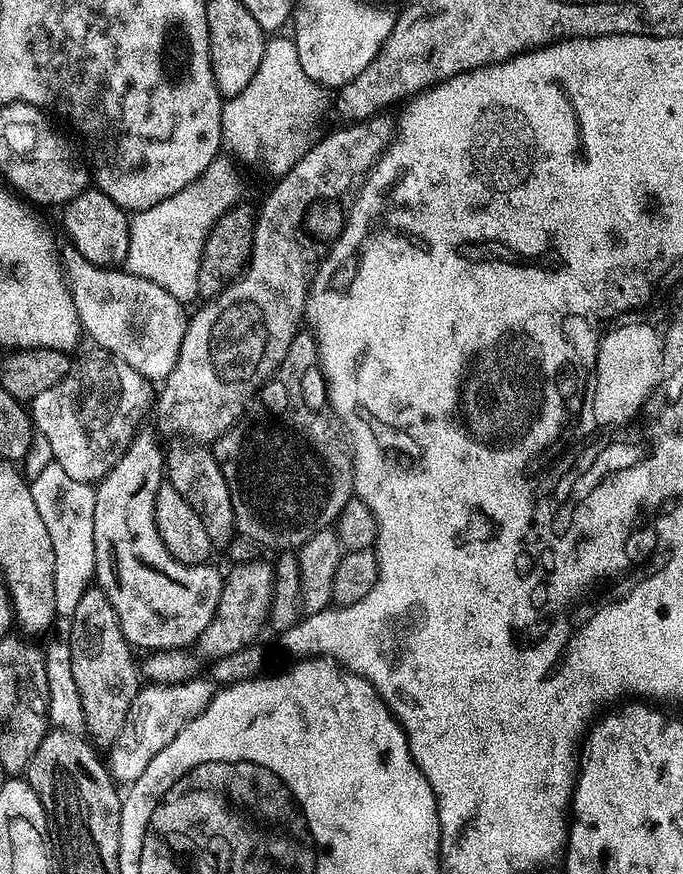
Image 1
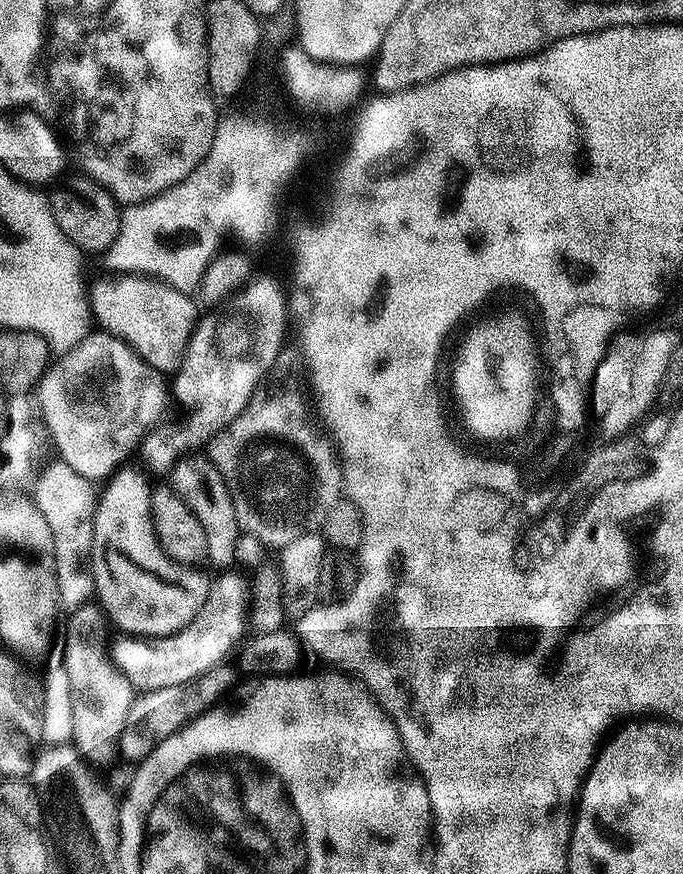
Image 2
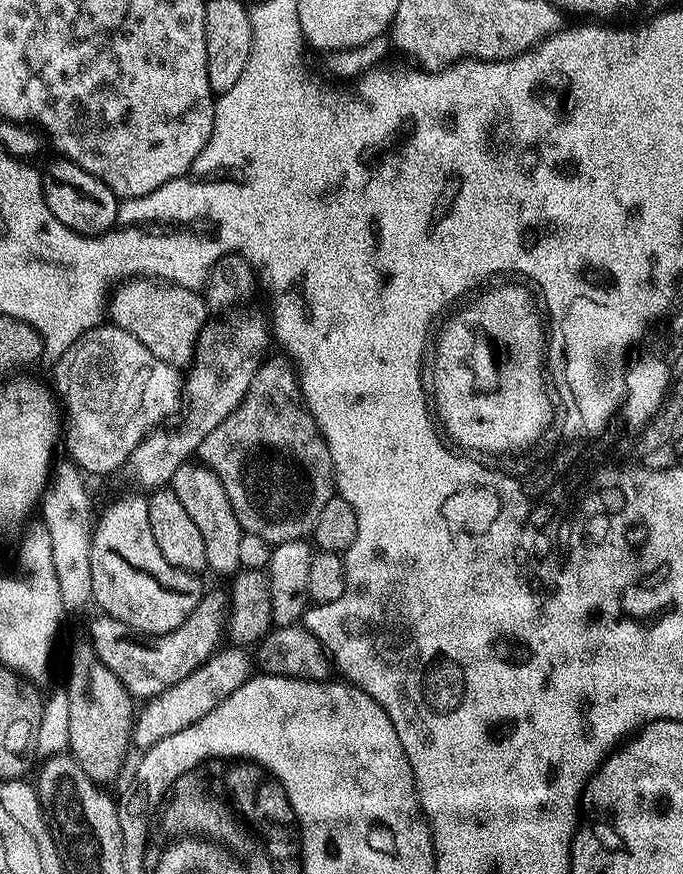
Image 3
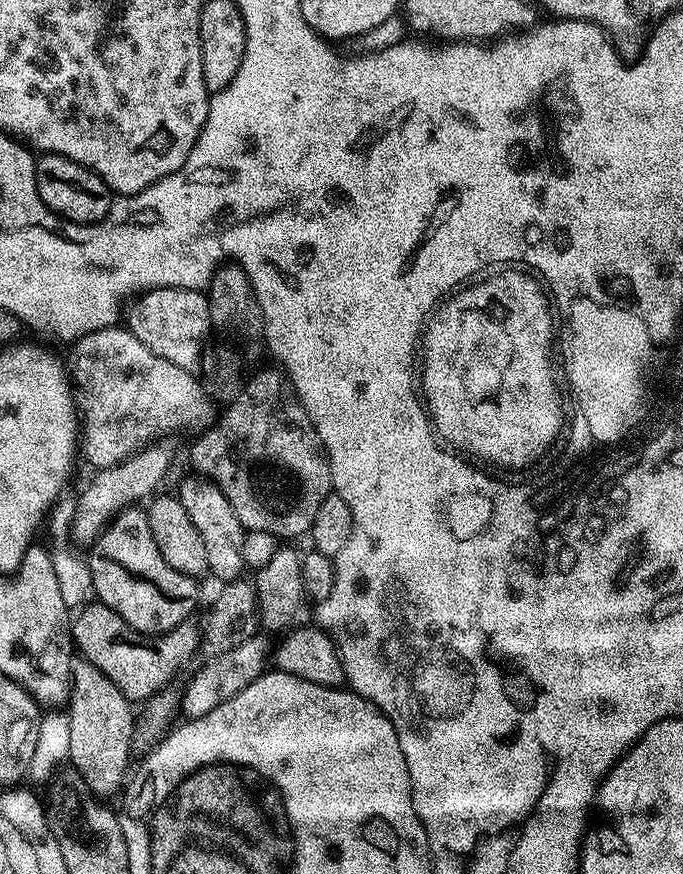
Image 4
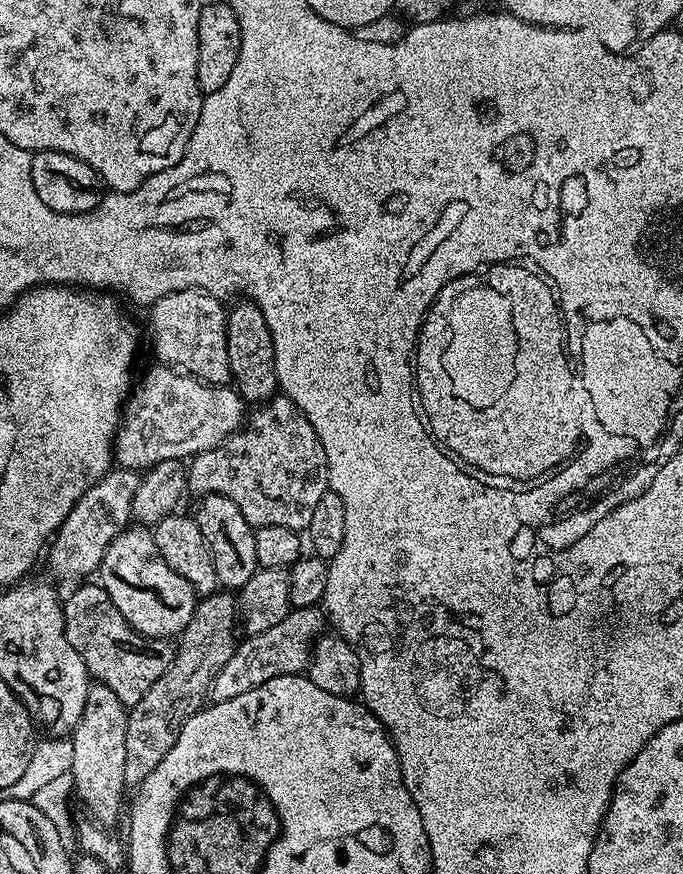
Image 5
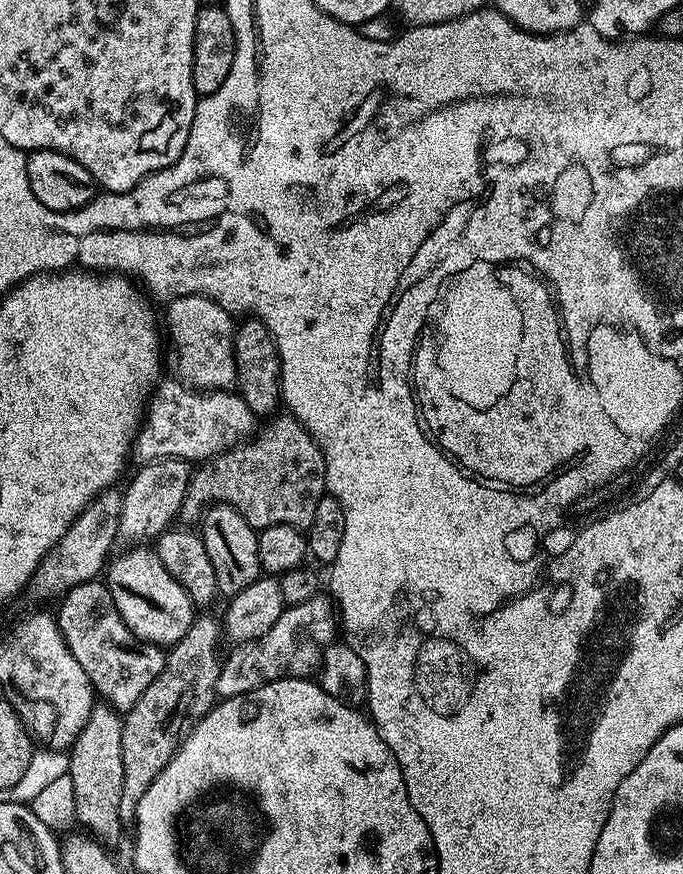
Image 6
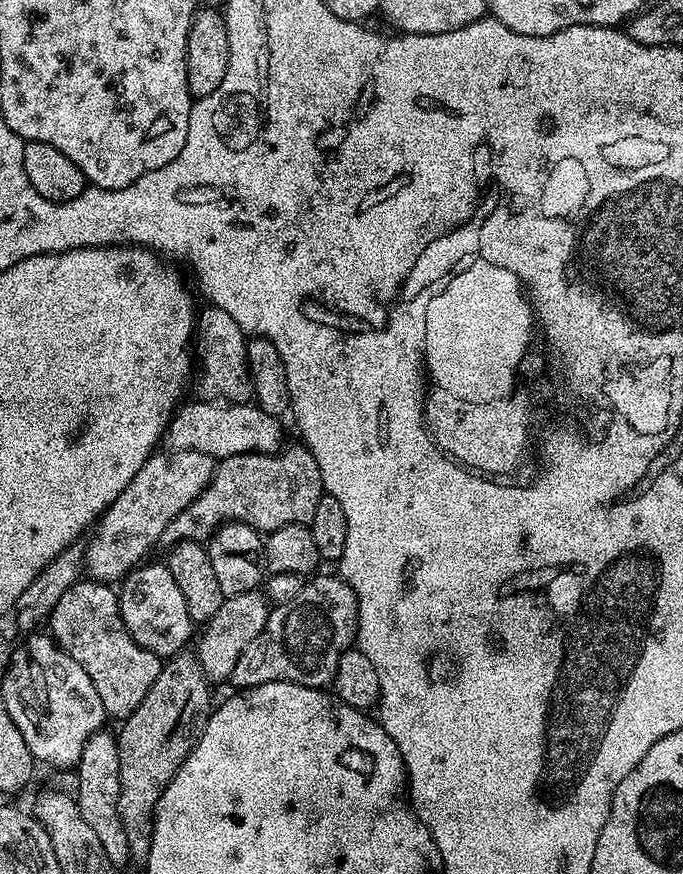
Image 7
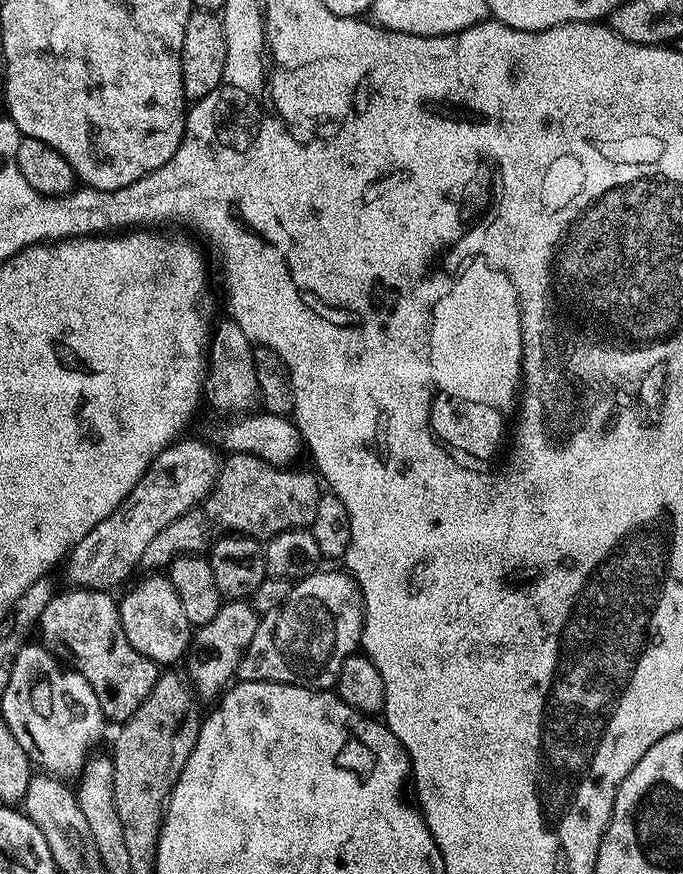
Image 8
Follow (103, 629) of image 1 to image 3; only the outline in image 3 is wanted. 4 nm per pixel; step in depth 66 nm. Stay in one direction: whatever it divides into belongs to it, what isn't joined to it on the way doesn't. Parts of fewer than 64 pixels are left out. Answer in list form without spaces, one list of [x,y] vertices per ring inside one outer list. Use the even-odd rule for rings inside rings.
[[[87,642],[76,644],[72,648],[72,657],[68,660],[68,687],[66,693],[70,708],[70,730],[67,751],[72,759],[86,770],[86,778],[101,786],[108,783],[124,768],[124,759],[132,744],[134,727],[134,698],[114,678],[114,673],[94,654],[92,645]]]

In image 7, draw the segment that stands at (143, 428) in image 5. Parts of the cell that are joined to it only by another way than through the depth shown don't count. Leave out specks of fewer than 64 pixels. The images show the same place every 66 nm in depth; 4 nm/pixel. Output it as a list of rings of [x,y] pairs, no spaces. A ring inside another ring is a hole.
[[[199,402],[200,404],[181,403],[172,414],[168,423],[166,444],[169,449],[198,450],[217,461],[234,454],[247,452],[267,452],[275,454],[281,451],[284,440],[284,428],[277,417],[266,414],[255,403],[222,404],[219,402]]]

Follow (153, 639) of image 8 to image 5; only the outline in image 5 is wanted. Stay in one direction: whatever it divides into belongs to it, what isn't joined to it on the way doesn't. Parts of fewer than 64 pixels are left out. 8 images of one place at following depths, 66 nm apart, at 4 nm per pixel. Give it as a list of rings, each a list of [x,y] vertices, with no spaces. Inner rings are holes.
[[[129,526],[117,534],[100,563],[98,583],[110,594],[110,602],[118,606],[128,625],[144,636],[179,637],[196,609],[196,591],[182,574],[174,574],[166,566],[153,529],[148,526]]]

